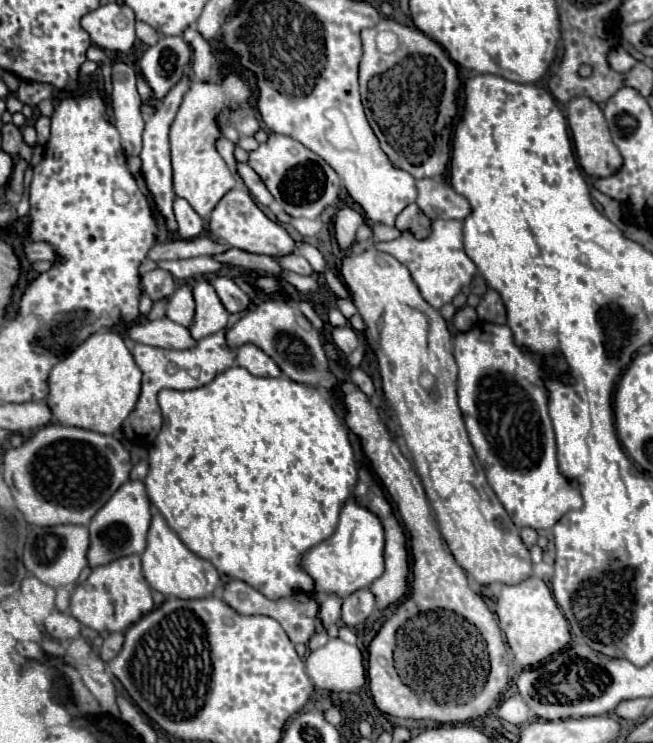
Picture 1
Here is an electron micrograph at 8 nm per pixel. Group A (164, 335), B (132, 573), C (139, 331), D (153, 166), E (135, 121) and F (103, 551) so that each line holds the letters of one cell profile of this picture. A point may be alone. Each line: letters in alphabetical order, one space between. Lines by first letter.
A C
B
D
E
F

